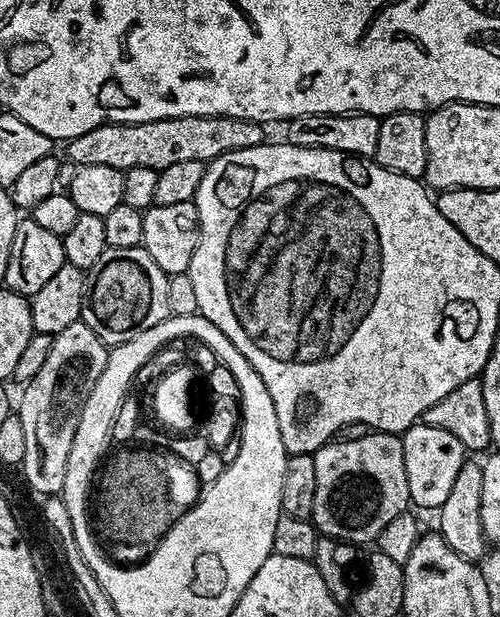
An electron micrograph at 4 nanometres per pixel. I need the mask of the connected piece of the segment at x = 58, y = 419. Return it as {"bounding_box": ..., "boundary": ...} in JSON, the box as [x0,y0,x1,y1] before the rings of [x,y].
{"bounding_box":[16,320,110,497],"boundary":[[[82,320],[72,322],[72,326],[60,330],[53,338],[52,350],[48,350],[44,366],[40,366],[36,378],[32,378],[21,389],[22,401],[16,404],[16,415],[24,430],[24,458],[20,471],[30,483],[31,490],[42,492],[43,497],[61,493],[80,410],[92,386],[96,386],[96,378],[100,378],[110,353],[110,348],[98,337],[96,330]]]}

